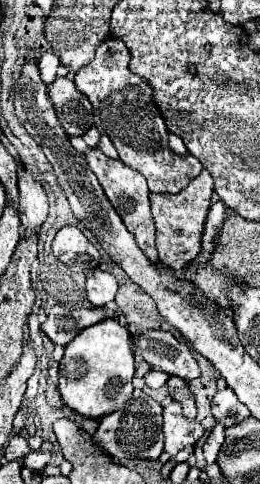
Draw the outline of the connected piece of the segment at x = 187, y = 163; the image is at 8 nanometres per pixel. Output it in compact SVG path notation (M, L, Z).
M109 37L97 47L95 59L75 73L75 87L91 101L99 133L113 141L119 151L119 159L125 165L139 171L147 179L151 193L179 193L201 173L203 165L199 165L191 153L181 157L171 151L169 131L153 99L155 89L151 89L143 77L131 73L129 61L131 53L125 43L119 37Z

